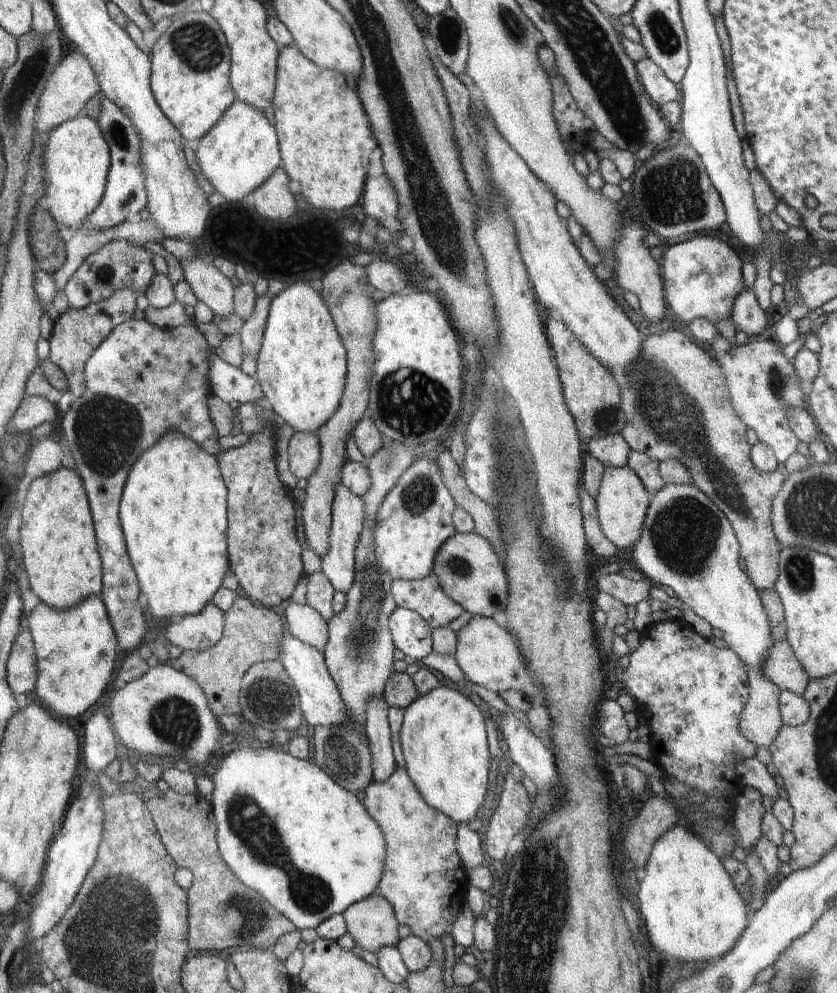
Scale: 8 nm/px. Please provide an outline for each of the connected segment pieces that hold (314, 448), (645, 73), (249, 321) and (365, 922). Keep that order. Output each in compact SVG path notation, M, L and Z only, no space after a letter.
M294 433L288 447L290 472L296 478L310 478L321 459L321 444L314 433Z
M650 57L636 62L635 69L640 84L657 107L670 101L681 102L680 85L674 84Z
M263 295L255 300L252 314L243 322L240 334L241 346L245 353L242 364L239 366L242 372L254 376L257 369L257 356L264 336L265 324L269 315L271 297Z
M378 892L351 904L343 915L347 931L363 950L376 952L382 947L397 945L400 940L400 924L392 905Z

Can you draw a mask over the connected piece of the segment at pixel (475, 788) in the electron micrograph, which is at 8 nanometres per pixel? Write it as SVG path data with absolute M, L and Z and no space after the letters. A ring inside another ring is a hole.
M440 686L428 694L419 696L410 706L405 708L399 733L406 761L405 769L422 795L424 802L434 810L445 814L457 826L459 824L466 825L478 816L478 812L484 806L488 791L491 757L488 752L484 716L476 704L460 691Z

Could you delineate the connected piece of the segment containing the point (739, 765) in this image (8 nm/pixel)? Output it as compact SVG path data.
M756 757L738 761L734 765L734 772L745 785L752 786L762 796L771 798L774 801L779 798L779 780L772 772L772 769L766 767Z

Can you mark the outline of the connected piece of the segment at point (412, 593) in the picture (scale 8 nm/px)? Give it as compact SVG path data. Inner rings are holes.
M433 572L420 580L395 580L391 591L398 609L417 612L433 629L447 627L465 612L440 588Z

